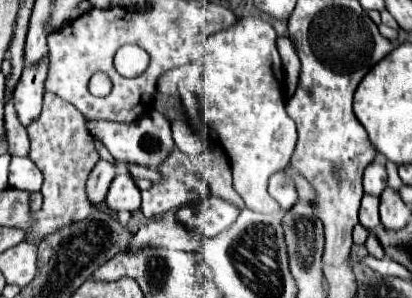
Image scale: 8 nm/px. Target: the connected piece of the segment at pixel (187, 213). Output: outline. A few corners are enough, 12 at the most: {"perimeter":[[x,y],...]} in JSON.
{"perimeter":[[211,196],[187,204],[177,220],[201,236],[215,236],[241,208]]}

